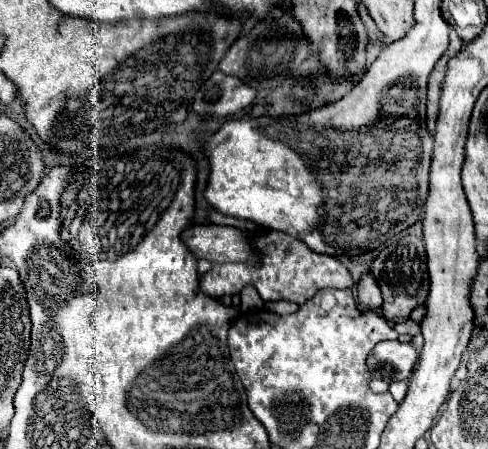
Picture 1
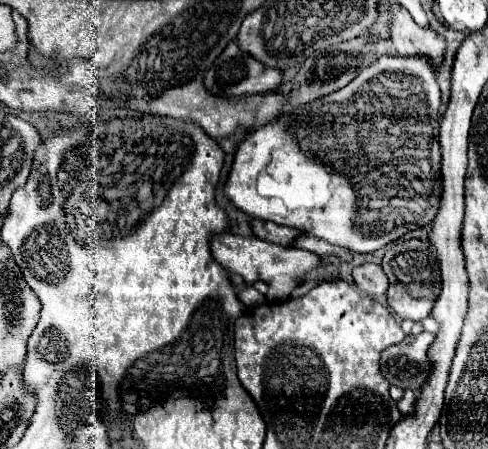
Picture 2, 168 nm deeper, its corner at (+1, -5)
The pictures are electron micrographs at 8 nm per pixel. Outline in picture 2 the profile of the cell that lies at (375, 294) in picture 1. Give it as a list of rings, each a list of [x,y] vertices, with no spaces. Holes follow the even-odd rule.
[[[366,263],[366,265],[354,267],[352,277],[354,277],[356,287],[368,295],[382,297],[388,289],[388,279],[386,279],[382,267],[376,263]]]

